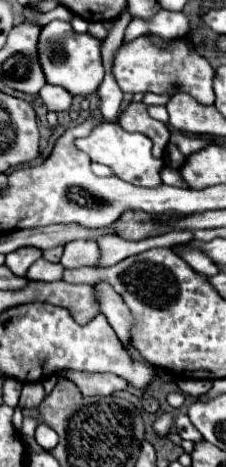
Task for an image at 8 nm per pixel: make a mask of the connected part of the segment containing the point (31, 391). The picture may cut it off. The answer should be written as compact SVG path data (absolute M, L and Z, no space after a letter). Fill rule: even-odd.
M25 383L21 399L19 399L19 407L29 407L29 409L39 407L43 397L45 397L45 391L41 383Z

